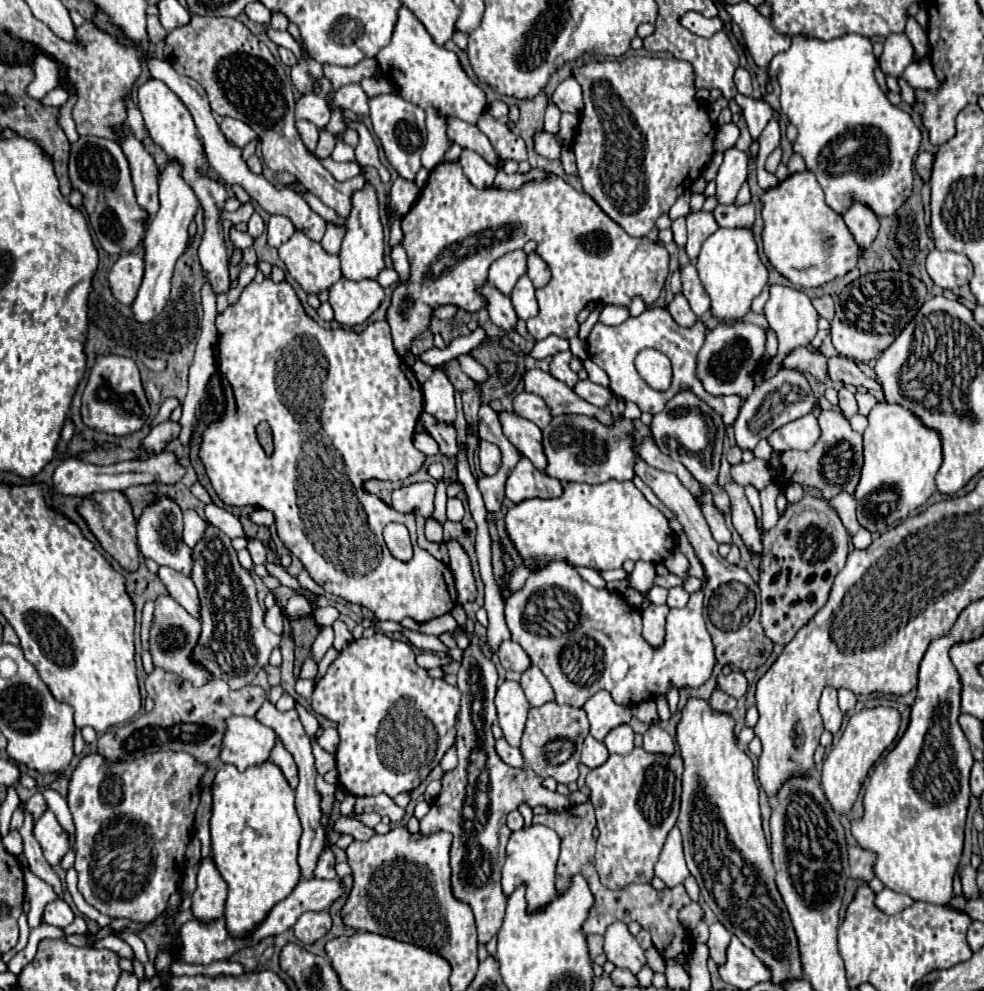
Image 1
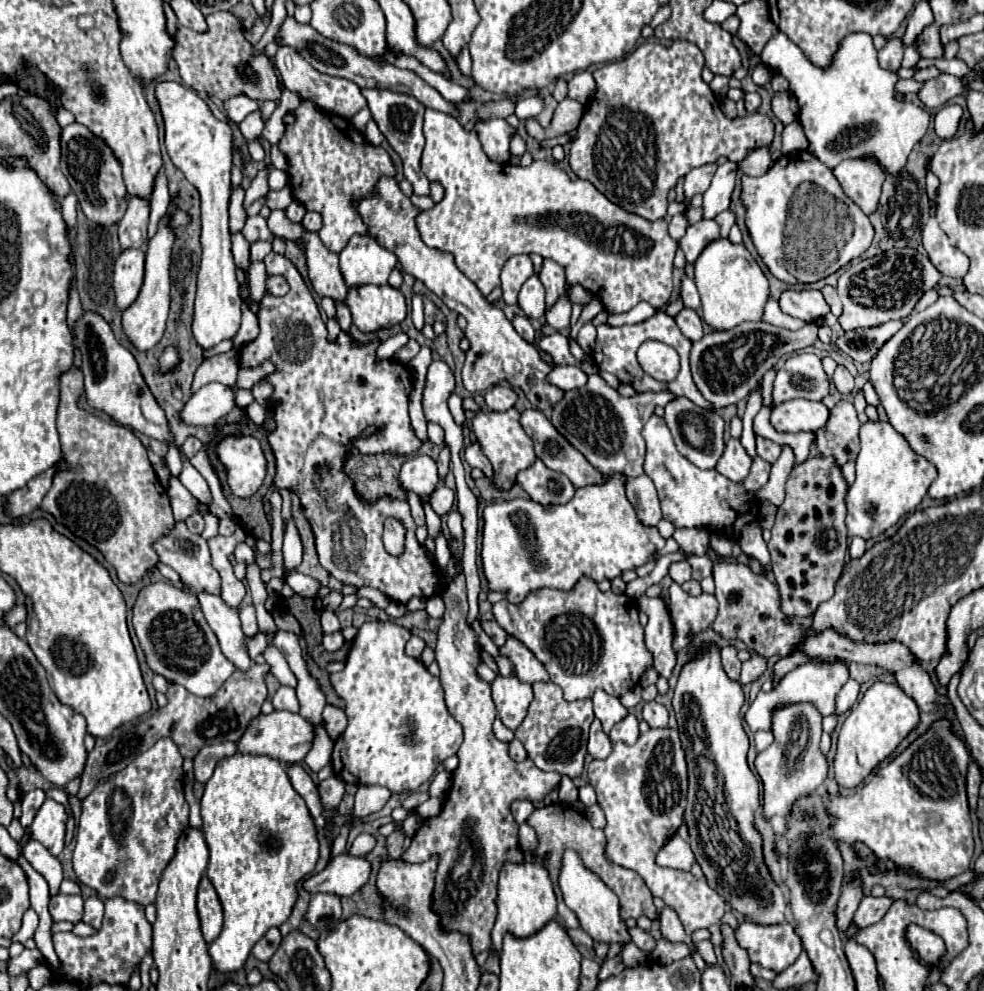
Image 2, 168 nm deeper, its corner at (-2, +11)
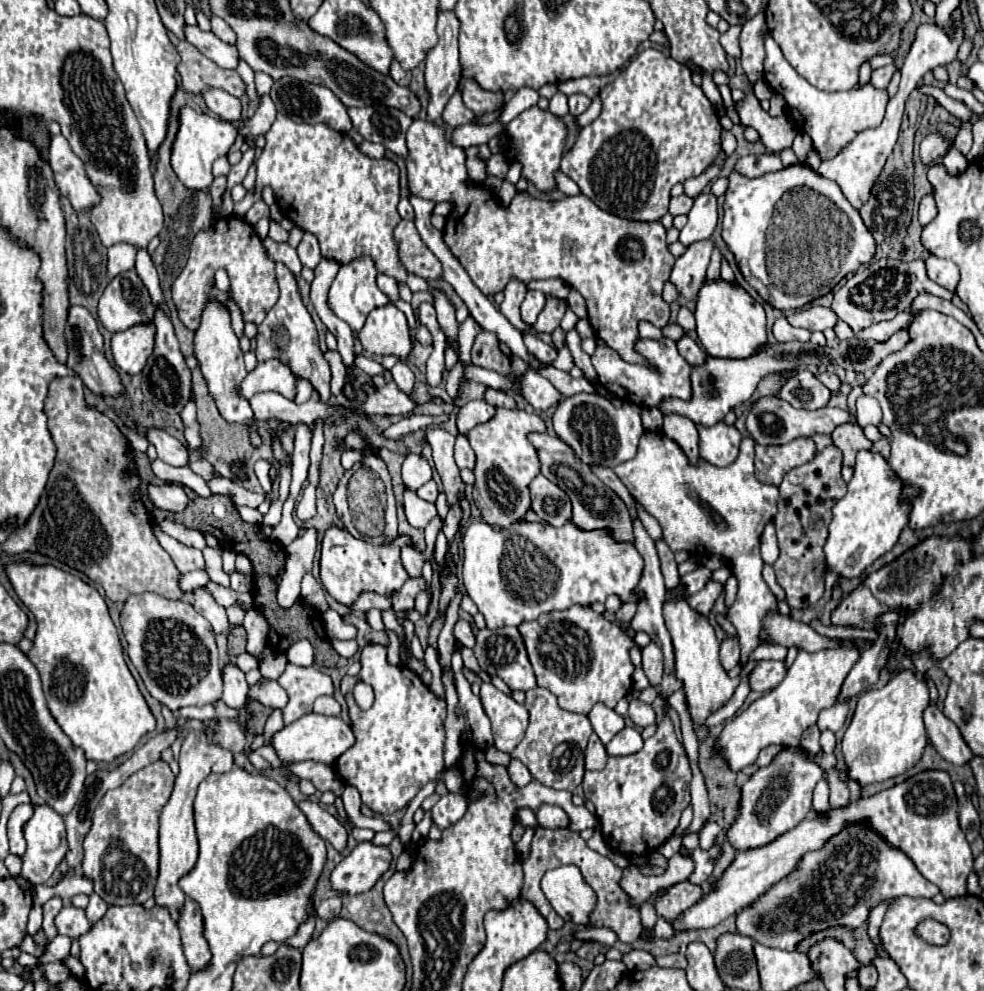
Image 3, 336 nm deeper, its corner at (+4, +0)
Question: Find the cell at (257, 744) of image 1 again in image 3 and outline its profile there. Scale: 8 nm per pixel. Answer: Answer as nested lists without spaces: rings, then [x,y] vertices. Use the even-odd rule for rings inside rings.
[[[315,712],[301,716],[293,724],[277,732],[277,736],[273,736],[273,748],[277,750],[277,756],[285,764],[297,760],[317,760],[323,764],[333,764],[353,744],[355,744],[355,734],[347,722],[343,722],[339,716],[323,716]]]

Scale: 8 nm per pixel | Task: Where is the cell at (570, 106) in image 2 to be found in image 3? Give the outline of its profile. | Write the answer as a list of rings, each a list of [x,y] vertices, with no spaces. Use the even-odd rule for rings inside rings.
[[[557,92],[557,94],[549,100],[549,110],[551,110],[553,114],[559,114],[559,116],[567,114],[567,112],[569,112],[569,108],[567,108],[567,96],[561,94],[561,92]]]

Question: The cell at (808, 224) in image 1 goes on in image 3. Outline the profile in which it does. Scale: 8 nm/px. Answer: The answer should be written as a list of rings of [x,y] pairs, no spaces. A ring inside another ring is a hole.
[[[797,164],[797,166],[783,168],[783,170],[779,170],[779,172],[763,174],[763,176],[759,176],[759,178],[747,178],[747,176],[739,174],[737,170],[733,170],[733,172],[727,176],[727,180],[729,180],[729,186],[727,186],[727,192],[725,192],[725,202],[723,202],[723,212],[725,212],[725,214],[723,214],[723,222],[721,222],[721,238],[725,240],[725,244],[729,246],[731,254],[735,256],[735,262],[737,262],[737,266],[739,266],[743,278],[759,292],[759,296],[761,296],[769,306],[773,306],[773,308],[777,308],[777,310],[799,310],[799,308],[803,308],[805,304],[813,302],[815,298],[821,298],[821,296],[829,294],[829,292],[835,288],[835,284],[839,284],[839,280],[841,280],[845,274],[857,270],[857,268],[863,266],[863,264],[869,264],[871,258],[875,256],[875,238],[873,238],[873,234],[867,230],[867,226],[863,224],[859,212],[847,202],[847,198],[845,198],[843,192],[841,192],[841,188],[839,188],[833,180],[827,180],[827,178],[819,176],[819,174],[817,174],[815,170],[811,170],[809,166]]]

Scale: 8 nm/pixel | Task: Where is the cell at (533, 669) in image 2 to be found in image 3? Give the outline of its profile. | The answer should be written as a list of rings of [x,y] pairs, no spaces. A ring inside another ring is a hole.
[[[509,626],[509,628],[499,628],[497,632],[489,632],[487,628],[479,630],[475,634],[475,646],[473,646],[473,654],[479,662],[479,666],[487,672],[487,674],[495,674],[499,676],[511,690],[531,690],[537,686],[535,676],[533,676],[533,668],[529,664],[527,658],[527,650],[523,644],[523,638],[517,630],[517,626]]]

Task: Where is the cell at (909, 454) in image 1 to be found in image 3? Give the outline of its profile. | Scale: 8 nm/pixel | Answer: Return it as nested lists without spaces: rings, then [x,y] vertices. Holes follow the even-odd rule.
[[[861,450],[857,454],[855,474],[847,484],[847,494],[833,506],[833,520],[825,542],[825,562],[839,578],[859,578],[877,558],[887,554],[899,540],[909,518],[909,504],[899,500],[901,480],[893,474],[881,454]]]

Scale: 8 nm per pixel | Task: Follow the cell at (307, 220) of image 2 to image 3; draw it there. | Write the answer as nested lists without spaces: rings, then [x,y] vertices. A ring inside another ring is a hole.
[[[305,232],[301,244],[297,246],[297,254],[299,254],[299,260],[301,260],[303,266],[307,266],[307,268],[315,268],[315,266],[319,264],[319,260],[321,260],[317,238],[315,238],[313,234]]]

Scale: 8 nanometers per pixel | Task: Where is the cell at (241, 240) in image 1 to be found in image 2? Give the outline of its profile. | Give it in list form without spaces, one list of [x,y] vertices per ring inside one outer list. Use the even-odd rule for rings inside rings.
[[[255,215],[255,217],[247,217],[245,221],[245,227],[243,227],[243,237],[249,241],[249,243],[255,243],[255,241],[273,241],[273,233],[269,231],[267,227],[267,221],[261,217],[261,215]]]

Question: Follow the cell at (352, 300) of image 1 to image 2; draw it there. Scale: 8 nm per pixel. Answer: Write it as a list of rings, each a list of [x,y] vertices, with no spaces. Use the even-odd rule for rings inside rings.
[[[353,285],[347,291],[345,303],[353,323],[365,333],[397,325],[405,319],[405,297],[391,285]]]

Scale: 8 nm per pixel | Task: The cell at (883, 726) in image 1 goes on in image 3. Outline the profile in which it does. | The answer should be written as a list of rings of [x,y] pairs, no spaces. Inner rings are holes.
[[[913,670],[897,672],[883,688],[861,694],[851,724],[843,736],[845,764],[849,778],[867,786],[883,782],[911,770],[923,756],[927,746],[927,732],[923,726],[923,712],[929,704],[929,686]]]

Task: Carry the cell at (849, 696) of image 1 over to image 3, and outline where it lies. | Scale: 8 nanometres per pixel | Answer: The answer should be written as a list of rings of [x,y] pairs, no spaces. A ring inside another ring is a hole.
[[[837,702],[837,704],[833,704],[831,708],[825,708],[825,710],[819,714],[819,720],[817,720],[819,730],[821,730],[821,732],[823,732],[823,730],[837,732],[839,728],[843,728],[843,724],[845,724],[845,720],[847,720],[847,710],[849,710],[847,702],[845,702],[845,704]]]

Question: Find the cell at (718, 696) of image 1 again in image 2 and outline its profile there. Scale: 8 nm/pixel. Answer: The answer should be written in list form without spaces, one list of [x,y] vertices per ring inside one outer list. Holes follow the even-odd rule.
[[[727,645],[721,649],[721,665],[731,681],[739,681],[739,671],[741,671],[741,661],[737,659],[737,649]]]

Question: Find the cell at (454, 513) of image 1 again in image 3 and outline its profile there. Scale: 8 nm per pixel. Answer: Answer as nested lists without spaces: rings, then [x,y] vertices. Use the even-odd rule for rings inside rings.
[[[405,486],[403,490],[403,502],[405,502],[405,516],[409,520],[411,526],[415,528],[425,528],[431,518],[437,516],[437,510],[435,510],[435,504],[431,502],[425,502],[421,500],[411,488]]]

